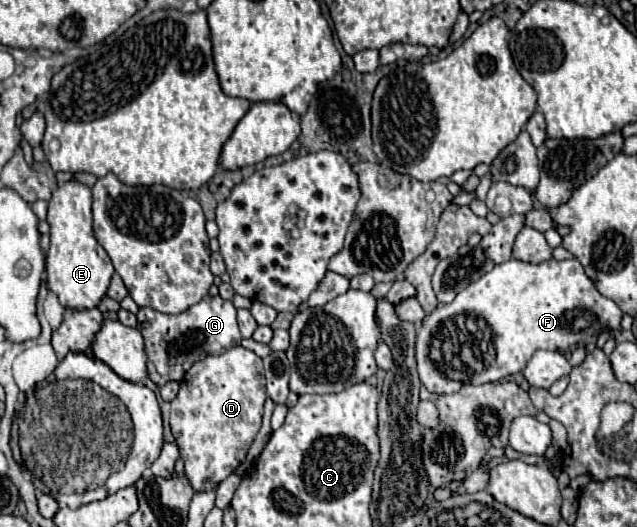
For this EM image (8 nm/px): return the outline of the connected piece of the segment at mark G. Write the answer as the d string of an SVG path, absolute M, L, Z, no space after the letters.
M203 296L201 302L193 304L191 308L187 308L181 314L163 314L151 308L139 308L137 312L137 330L143 334L145 338L145 354L147 354L147 372L149 378L161 388L167 382L181 382L185 376L185 370L189 370L195 362L203 360L205 356L211 354L221 354L233 346L241 344L241 332L239 332L239 324L237 324L237 310L233 306L231 300L223 300L221 296Z

